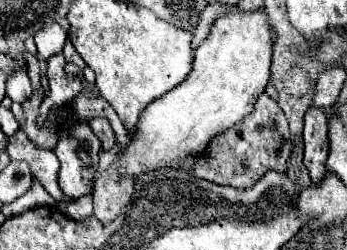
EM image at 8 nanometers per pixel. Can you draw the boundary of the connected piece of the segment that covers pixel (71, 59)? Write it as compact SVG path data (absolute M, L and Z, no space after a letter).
M66 41L66 45L64 45L64 55L66 55L66 61L68 61L68 63L78 65L80 69L84 69L84 67L86 67L86 63L84 63L84 61L82 61L82 57L76 53L76 49L72 47L72 43L70 43L70 41Z

